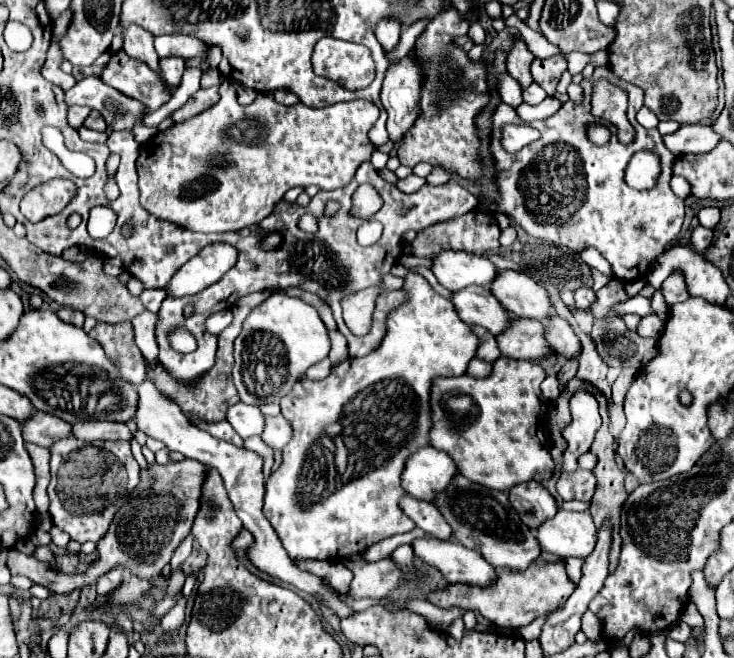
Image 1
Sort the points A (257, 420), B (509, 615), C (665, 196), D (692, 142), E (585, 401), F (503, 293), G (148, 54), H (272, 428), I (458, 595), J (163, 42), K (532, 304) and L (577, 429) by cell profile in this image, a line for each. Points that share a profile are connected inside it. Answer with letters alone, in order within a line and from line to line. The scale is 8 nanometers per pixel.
A
B I
C
D
E L
F K
G
H
J

